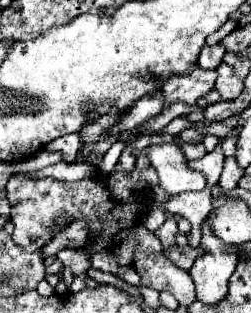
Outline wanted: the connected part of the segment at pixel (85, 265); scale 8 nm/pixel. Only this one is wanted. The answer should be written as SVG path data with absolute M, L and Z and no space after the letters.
M63 249L56 255L64 266L69 267L74 277L88 271L91 267L89 254L83 251Z

